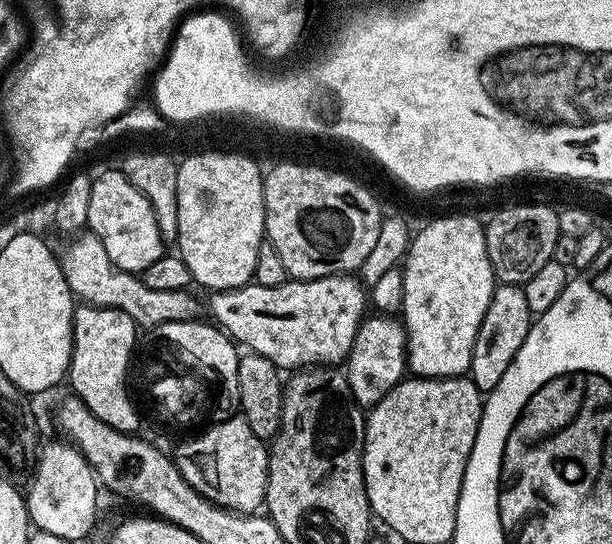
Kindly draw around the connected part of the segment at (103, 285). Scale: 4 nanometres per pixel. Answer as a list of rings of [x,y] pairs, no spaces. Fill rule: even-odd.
[[[81,233],[70,238],[69,244],[59,251],[61,272],[67,281],[69,290],[82,304],[95,307],[111,307],[130,315],[138,328],[156,329],[160,323],[196,319],[203,311],[203,303],[196,299],[192,290],[160,291],[147,289],[143,281],[131,271],[124,271],[115,266],[111,257],[107,257],[107,249],[103,249],[103,241],[92,233]]]

